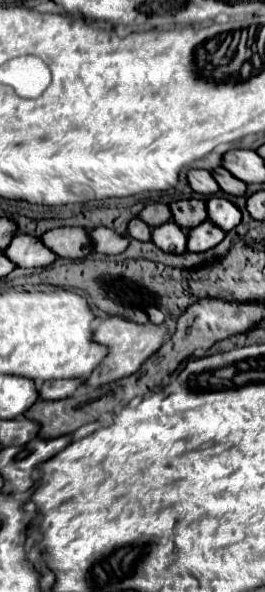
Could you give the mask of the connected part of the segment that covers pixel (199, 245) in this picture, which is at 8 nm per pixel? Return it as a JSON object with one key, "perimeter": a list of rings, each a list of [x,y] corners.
{"perimeter":[[[206,220],[200,226],[190,228],[186,238],[188,238],[186,240],[186,250],[188,252],[204,252],[204,250],[210,250],[216,244],[220,244],[222,238],[224,238],[224,232],[216,224],[210,224]]]}

